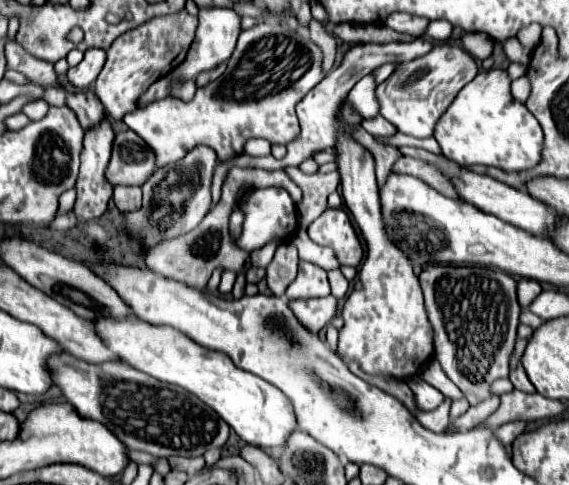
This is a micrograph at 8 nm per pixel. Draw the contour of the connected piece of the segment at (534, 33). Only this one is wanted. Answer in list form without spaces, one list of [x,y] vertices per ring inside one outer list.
[[[532,23],[529,26],[522,28],[518,34],[518,40],[524,45],[533,49],[541,38],[542,28],[537,23]]]

